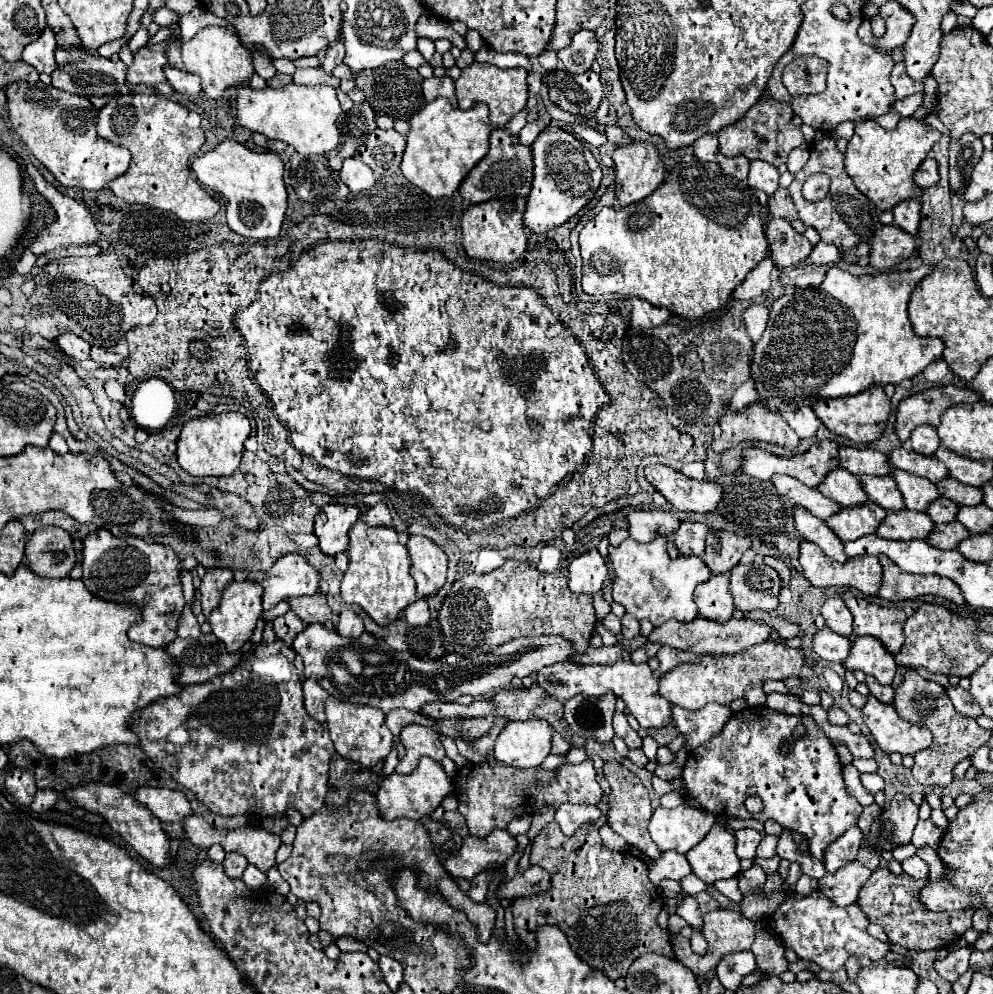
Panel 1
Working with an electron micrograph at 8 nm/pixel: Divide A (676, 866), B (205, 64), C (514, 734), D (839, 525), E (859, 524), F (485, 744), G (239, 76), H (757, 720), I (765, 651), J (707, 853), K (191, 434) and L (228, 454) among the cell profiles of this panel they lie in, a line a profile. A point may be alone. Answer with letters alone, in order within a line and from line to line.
A
B G
C
D E
F
H
I
J
K L

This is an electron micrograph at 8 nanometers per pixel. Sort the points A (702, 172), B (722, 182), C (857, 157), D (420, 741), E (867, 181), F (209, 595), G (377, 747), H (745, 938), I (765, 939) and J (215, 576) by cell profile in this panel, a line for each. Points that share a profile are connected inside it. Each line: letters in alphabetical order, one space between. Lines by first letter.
A B
C E
D
F J
G
H
I

